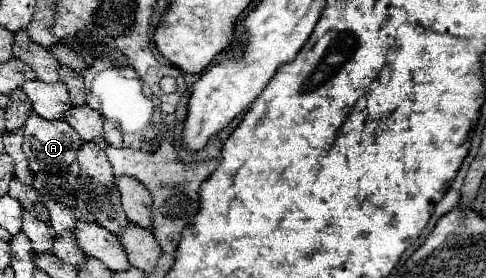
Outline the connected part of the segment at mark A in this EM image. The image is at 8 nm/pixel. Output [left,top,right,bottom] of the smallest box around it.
[23,113,81,173]

